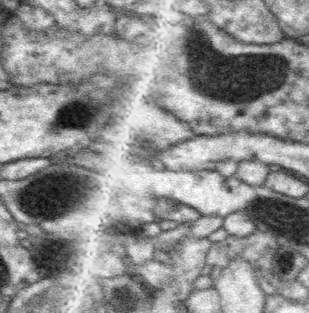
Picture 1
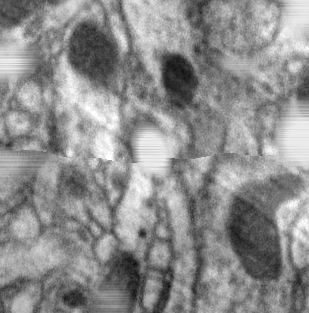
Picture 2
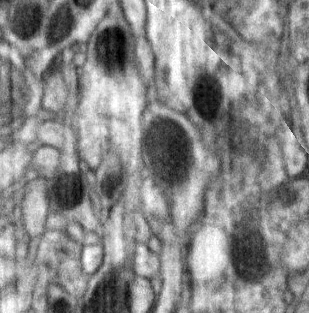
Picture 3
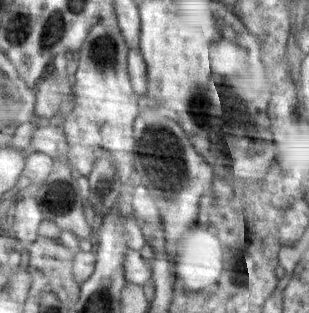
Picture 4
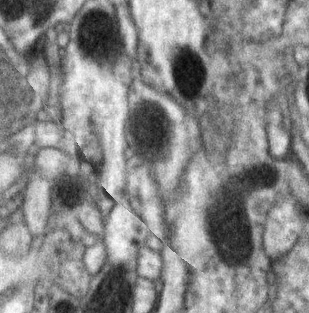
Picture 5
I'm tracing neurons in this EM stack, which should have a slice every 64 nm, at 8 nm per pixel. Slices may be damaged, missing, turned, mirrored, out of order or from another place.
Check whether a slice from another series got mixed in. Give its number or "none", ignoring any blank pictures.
none

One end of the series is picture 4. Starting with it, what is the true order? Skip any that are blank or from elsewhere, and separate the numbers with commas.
4, 3, 5, 2, 1

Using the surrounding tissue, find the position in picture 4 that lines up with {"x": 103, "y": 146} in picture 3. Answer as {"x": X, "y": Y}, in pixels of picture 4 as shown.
{"x": 96, "y": 153}

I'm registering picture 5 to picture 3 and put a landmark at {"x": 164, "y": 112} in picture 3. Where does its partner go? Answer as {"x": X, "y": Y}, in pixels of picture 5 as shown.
{"x": 147, "y": 93}

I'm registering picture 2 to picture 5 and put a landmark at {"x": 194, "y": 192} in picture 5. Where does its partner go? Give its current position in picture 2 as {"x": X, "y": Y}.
{"x": 221, "y": 203}

